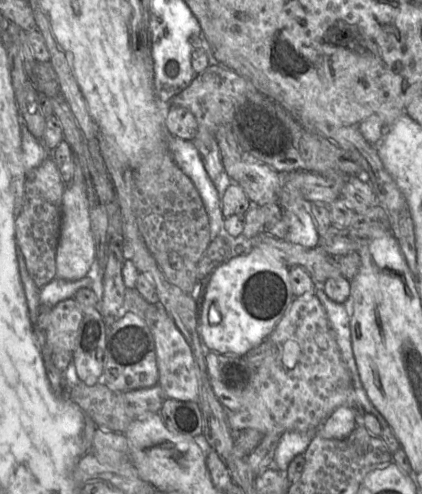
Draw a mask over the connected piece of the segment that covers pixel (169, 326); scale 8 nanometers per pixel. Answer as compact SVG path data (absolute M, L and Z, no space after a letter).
M163 307L157 308L149 320L152 332L158 367L158 384L165 397L182 401L193 401L199 404L199 376L192 350L173 319Z

